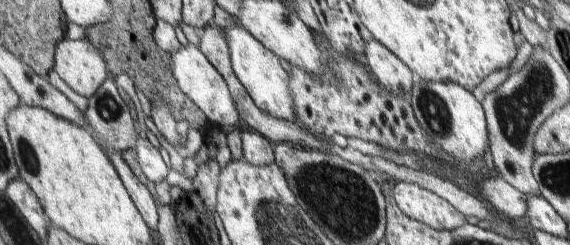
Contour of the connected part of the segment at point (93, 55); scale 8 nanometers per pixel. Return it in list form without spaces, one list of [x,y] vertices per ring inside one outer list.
[[[65,37],[57,44],[56,68],[54,70],[73,91],[88,100],[107,82],[107,79],[111,78],[103,56],[86,37],[82,40],[71,40]]]

